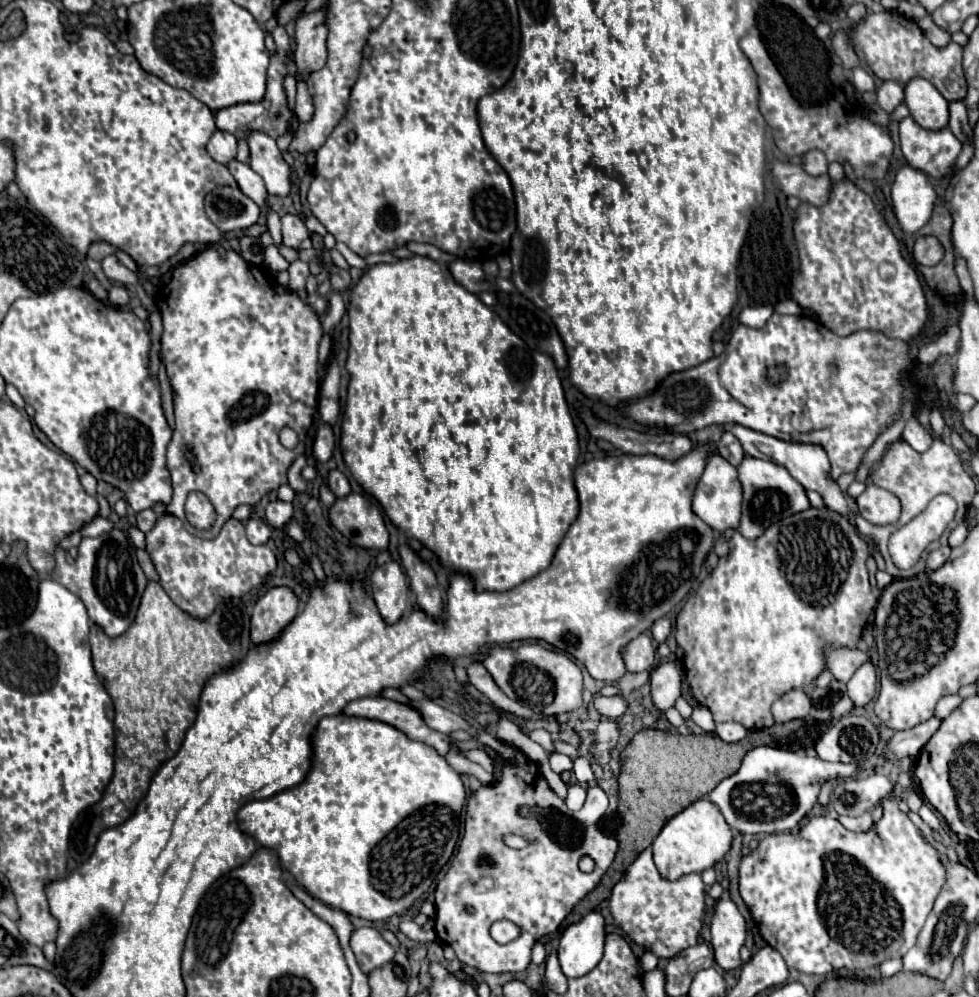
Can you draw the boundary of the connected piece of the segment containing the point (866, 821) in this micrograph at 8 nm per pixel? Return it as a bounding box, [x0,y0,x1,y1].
[839,812,873,832]

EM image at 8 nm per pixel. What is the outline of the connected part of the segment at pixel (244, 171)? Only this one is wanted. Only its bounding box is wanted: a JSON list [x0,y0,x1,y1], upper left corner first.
[227,160,267,206]

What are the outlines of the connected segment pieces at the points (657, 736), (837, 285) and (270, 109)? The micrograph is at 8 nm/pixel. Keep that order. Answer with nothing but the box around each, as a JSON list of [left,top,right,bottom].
[[587,728,771,906],[791,180,927,340],[215,26,297,138]]

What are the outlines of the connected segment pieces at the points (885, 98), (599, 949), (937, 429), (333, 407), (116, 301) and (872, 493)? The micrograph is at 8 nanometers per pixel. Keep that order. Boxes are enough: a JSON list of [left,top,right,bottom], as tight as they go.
[[877,80,905,114],[557,912,605,978],[929,408,945,438],[318,398,341,426],[109,286,129,306],[857,484,901,524]]

